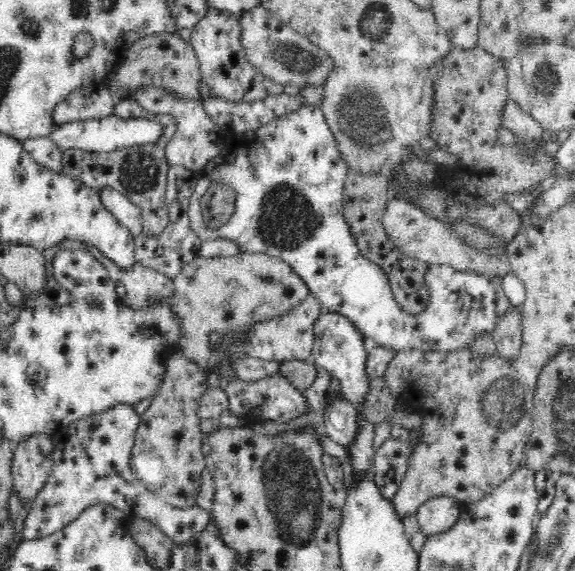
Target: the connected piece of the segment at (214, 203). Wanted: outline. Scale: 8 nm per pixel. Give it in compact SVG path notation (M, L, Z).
M213 182L201 198L205 226L217 229L228 224L236 209L237 192L226 182Z

